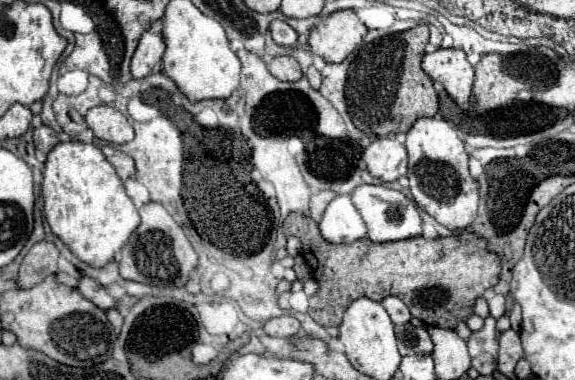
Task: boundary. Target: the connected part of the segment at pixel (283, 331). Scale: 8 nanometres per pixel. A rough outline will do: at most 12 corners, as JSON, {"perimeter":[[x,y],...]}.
{"perimeter":[[292,315],[264,323],[270,337],[298,335],[302,325]]}

